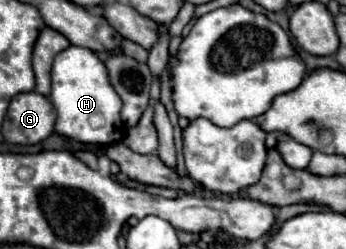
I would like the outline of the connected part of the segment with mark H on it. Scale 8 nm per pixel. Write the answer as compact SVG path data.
M69 45L55 55L49 101L57 109L55 131L63 137L91 145L113 145L125 137L125 125L119 119L119 95L115 95L115 89L107 79L103 61L91 49Z

